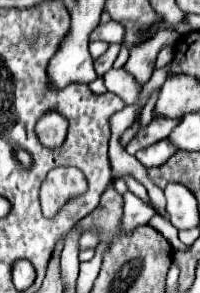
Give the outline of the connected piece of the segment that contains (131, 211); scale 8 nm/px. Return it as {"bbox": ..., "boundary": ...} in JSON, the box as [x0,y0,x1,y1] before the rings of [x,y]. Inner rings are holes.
{"bbox":[121,191,155,234],"boundary":[[[127,191],[123,194],[124,207],[123,218],[121,218],[121,234],[135,230],[137,226],[143,226],[149,222],[149,218],[155,214],[149,204],[139,200],[135,194]]]}

